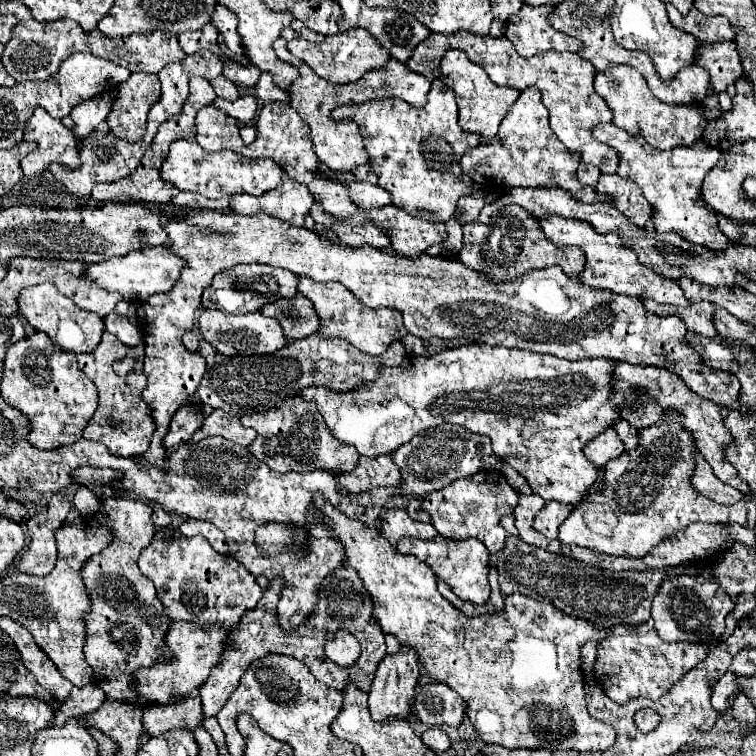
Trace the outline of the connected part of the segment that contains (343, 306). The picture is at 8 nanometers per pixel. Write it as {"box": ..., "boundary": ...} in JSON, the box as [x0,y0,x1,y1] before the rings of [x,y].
{"box":[299,277,407,355],"boundary":[[[301,277],[299,279],[299,293],[313,303],[313,307],[319,315],[319,331],[317,333],[321,337],[339,337],[369,355],[381,355],[389,349],[389,345],[393,341],[403,339],[407,335],[407,329],[403,325],[399,311],[395,311],[395,309],[369,309],[361,301],[357,301],[355,295],[347,287],[343,287],[339,283],[319,285],[307,277]]]}

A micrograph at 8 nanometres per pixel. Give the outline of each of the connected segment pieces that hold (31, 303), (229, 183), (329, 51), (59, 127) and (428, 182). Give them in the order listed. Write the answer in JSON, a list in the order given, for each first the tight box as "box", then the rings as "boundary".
[{"box":[19,283,105,353],"boundary":[[[41,283],[41,285],[33,285],[31,289],[23,289],[23,293],[19,295],[19,313],[29,321],[29,325],[35,331],[47,333],[55,347],[59,347],[61,351],[69,351],[69,353],[95,351],[95,347],[99,345],[105,333],[103,317],[99,317],[97,313],[79,309],[69,297],[59,293],[55,285],[51,283]]]},{"box":[161,139,283,199],"boundary":[[[179,139],[171,145],[171,151],[161,167],[161,179],[173,183],[179,191],[191,191],[209,199],[231,197],[235,193],[263,195],[281,183],[283,169],[273,159],[247,159],[235,151],[205,153],[195,139]]]},{"box":[287,29,389,83],"boundary":[[[349,29],[345,33],[327,35],[321,43],[311,43],[311,41],[297,37],[295,41],[291,41],[287,45],[289,45],[289,51],[297,59],[305,61],[319,77],[325,77],[331,83],[357,81],[365,71],[379,69],[389,61],[387,49],[383,49],[383,45],[379,45],[379,41],[375,37],[371,37],[371,33],[367,33],[365,29]]]},{"box":[21,107,81,175],"boundary":[[[36,107],[31,119],[27,121],[23,139],[37,141],[37,149],[21,161],[25,175],[39,175],[51,163],[61,163],[71,169],[77,169],[81,165],[73,133],[42,107]]]},{"box":[331,79,481,223],"boundary":[[[435,79],[431,83],[431,91],[429,91],[429,99],[427,99],[425,107],[415,107],[415,105],[409,105],[407,101],[395,97],[395,99],[377,99],[377,101],[369,101],[369,103],[343,105],[333,109],[331,117],[333,117],[333,121],[349,119],[359,125],[359,131],[361,131],[361,137],[363,137],[363,143],[365,143],[365,149],[369,155],[369,163],[379,177],[379,185],[383,189],[387,189],[393,195],[393,203],[399,205],[401,209],[405,209],[411,217],[419,217],[419,219],[425,219],[431,223],[435,223],[435,221],[445,223],[455,213],[457,199],[471,191],[473,179],[461,171],[459,161],[465,151],[479,145],[481,141],[479,141],[477,133],[469,133],[459,127],[455,93],[447,85],[443,85],[439,79]]]}]

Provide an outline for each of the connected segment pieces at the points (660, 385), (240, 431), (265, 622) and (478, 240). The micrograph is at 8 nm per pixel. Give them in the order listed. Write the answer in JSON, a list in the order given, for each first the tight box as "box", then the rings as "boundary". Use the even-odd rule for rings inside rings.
[{"box":[611,363,749,493],"boundary":[[[613,363],[613,377],[611,377],[611,397],[613,407],[619,407],[621,417],[635,429],[645,429],[649,425],[655,425],[663,419],[663,407],[673,407],[675,411],[685,415],[685,427],[693,433],[699,451],[707,459],[707,463],[713,467],[713,473],[727,485],[741,489],[743,493],[749,493],[747,485],[739,479],[737,471],[723,459],[723,449],[731,443],[729,431],[723,427],[719,405],[713,401],[693,393],[685,381],[675,375],[669,369],[653,367],[653,365],[627,365],[627,363]]]},{"box":[191,409,257,445],"boundary":[[[215,409],[209,417],[205,417],[203,427],[195,433],[195,437],[191,437],[191,441],[199,441],[209,435],[221,435],[237,445],[251,445],[251,441],[255,441],[257,437],[253,429],[247,429],[239,423],[239,417],[231,413],[223,413],[219,409]]]},{"box":[199,563,385,717],"boundary":[[[345,563],[339,565],[337,569],[333,569],[331,575],[321,583],[321,589],[317,589],[319,601],[317,601],[315,613],[311,613],[303,621],[303,625],[295,627],[291,633],[285,633],[283,627],[279,625],[279,619],[277,619],[277,601],[279,601],[283,589],[285,589],[283,581],[279,577],[273,579],[269,583],[269,587],[263,591],[263,597],[259,599],[257,607],[247,611],[241,617],[239,625],[235,629],[231,629],[219,663],[211,669],[207,681],[199,687],[203,717],[215,717],[219,713],[219,709],[225,705],[229,693],[233,693],[237,689],[237,683],[239,683],[241,675],[245,673],[247,665],[255,657],[263,657],[267,653],[283,653],[283,655],[289,655],[289,657],[303,661],[311,669],[311,673],[315,673],[315,677],[319,681],[323,681],[325,685],[329,685],[333,689],[343,689],[345,681],[353,679],[359,689],[369,691],[371,677],[375,675],[375,665],[385,655],[385,637],[383,637],[379,623],[373,617],[373,607],[375,607],[373,599],[371,599],[369,591],[363,589],[363,581],[357,577],[357,571]],[[339,629],[351,631],[353,637],[361,645],[361,655],[355,661],[355,665],[341,667],[341,665],[335,665],[325,655],[325,643],[327,643],[325,635],[335,633]]]},{"box":[459,205,585,281],"boundary":[[[507,205],[493,213],[491,223],[467,223],[463,225],[463,249],[459,253],[459,259],[463,265],[477,269],[479,273],[487,275],[491,281],[513,281],[519,275],[533,271],[533,269],[545,269],[551,265],[559,265],[567,277],[577,279],[585,267],[583,251],[577,247],[555,247],[547,237],[543,237],[543,231],[539,229],[539,223],[519,205]]]}]

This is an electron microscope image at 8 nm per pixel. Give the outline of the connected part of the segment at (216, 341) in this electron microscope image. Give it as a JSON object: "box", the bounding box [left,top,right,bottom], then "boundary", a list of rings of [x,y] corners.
{"box":[199,309,287,355],"boundary":[[[203,309],[199,315],[199,329],[203,339],[211,343],[213,349],[221,355],[235,355],[235,353],[265,355],[265,353],[275,353],[277,349],[287,345],[281,325],[275,319],[261,315],[259,311],[247,313],[247,315],[227,315],[215,309]]]}

